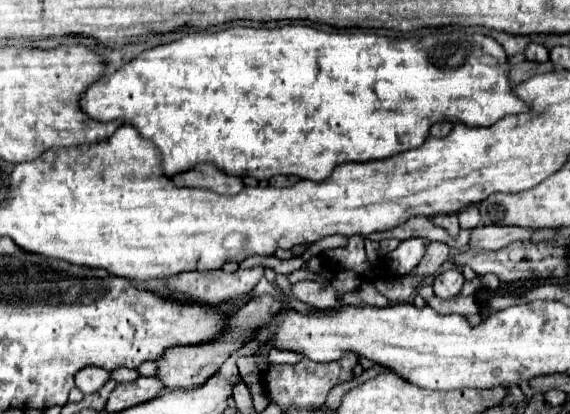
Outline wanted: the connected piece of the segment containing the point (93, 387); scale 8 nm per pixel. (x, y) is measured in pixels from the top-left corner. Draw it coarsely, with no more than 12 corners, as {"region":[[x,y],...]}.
{"region":[[86,366],[78,370],[76,386],[94,394],[108,382],[110,372]]}

